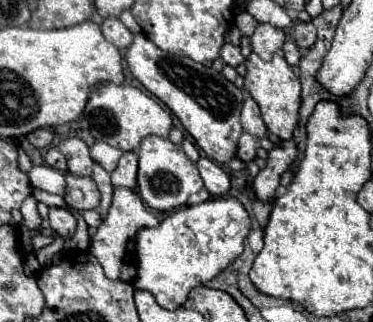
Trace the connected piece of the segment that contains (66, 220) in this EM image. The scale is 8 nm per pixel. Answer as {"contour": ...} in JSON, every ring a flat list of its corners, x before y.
{"contour":[[50,208,50,226,62,240,68,240,76,232,76,218,64,208]]}

